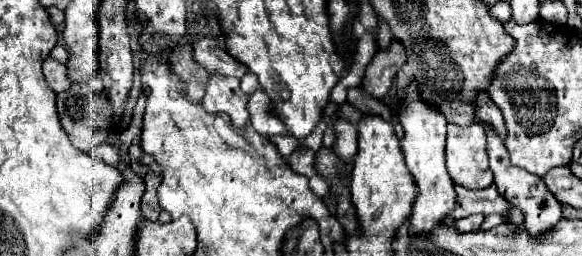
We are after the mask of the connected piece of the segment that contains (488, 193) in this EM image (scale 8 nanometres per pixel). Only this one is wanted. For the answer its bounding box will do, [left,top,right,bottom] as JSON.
[455,184,523,226]

